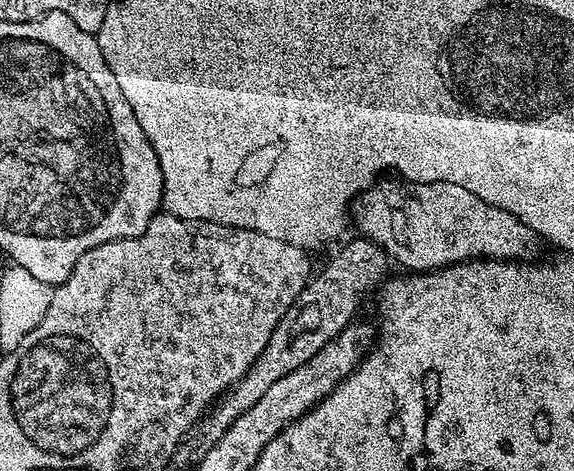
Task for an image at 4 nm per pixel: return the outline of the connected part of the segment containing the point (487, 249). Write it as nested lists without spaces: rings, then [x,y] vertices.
[[[392,178],[396,180],[381,179],[379,182],[372,185],[365,192],[361,192],[356,197],[351,209],[350,216],[354,221],[356,219],[356,228],[361,237],[366,240],[373,240],[384,253],[388,255],[393,261],[396,260],[401,264],[401,269],[407,270],[409,273],[413,272],[434,272],[438,268],[449,268],[451,264],[460,264],[464,260],[479,260],[481,258],[486,260],[510,260],[513,262],[528,262],[533,258],[539,257],[540,244],[542,245],[541,236],[530,226],[526,226],[526,222],[522,222],[518,218],[514,218],[514,214],[510,214],[506,210],[502,210],[498,206],[490,206],[486,202],[482,202],[482,198],[478,198],[478,194],[470,194],[470,190],[466,190],[462,186],[458,188],[452,185],[445,185],[440,180],[433,184],[413,184],[405,182],[400,178]]]

